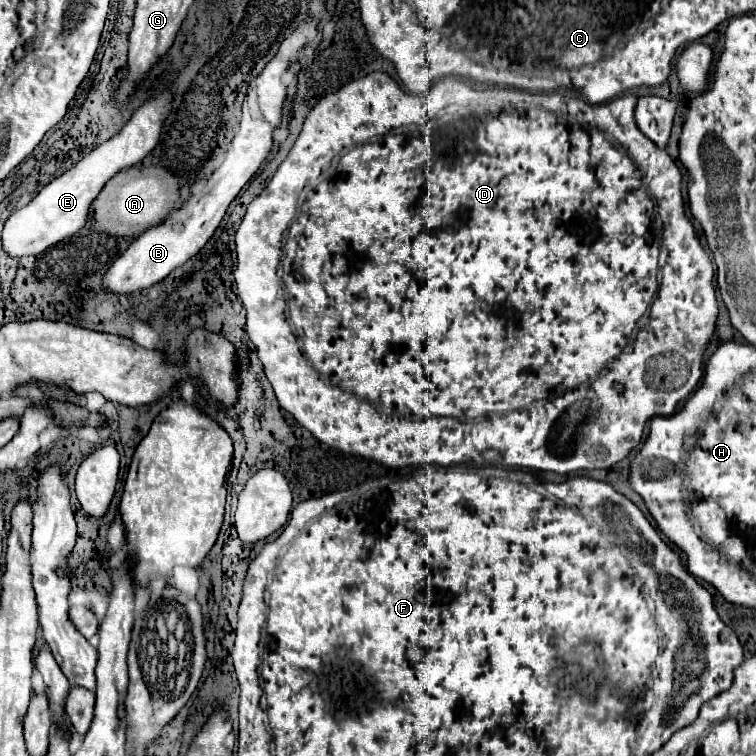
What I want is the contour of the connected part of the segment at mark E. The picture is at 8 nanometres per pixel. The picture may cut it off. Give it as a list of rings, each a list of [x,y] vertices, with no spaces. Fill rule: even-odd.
[[[168,90],[154,94],[148,98],[122,126],[118,134],[114,134],[104,144],[98,144],[92,152],[88,152],[76,166],[66,170],[62,176],[54,178],[48,186],[44,186],[38,196],[24,208],[16,210],[4,224],[2,244],[10,256],[34,256],[44,252],[46,248],[58,244],[64,238],[74,236],[80,228],[84,228],[88,210],[92,200],[100,194],[104,184],[114,178],[120,170],[138,164],[144,160],[160,140],[160,130],[164,126],[164,118],[168,118],[168,106],[172,106],[172,94]]]

